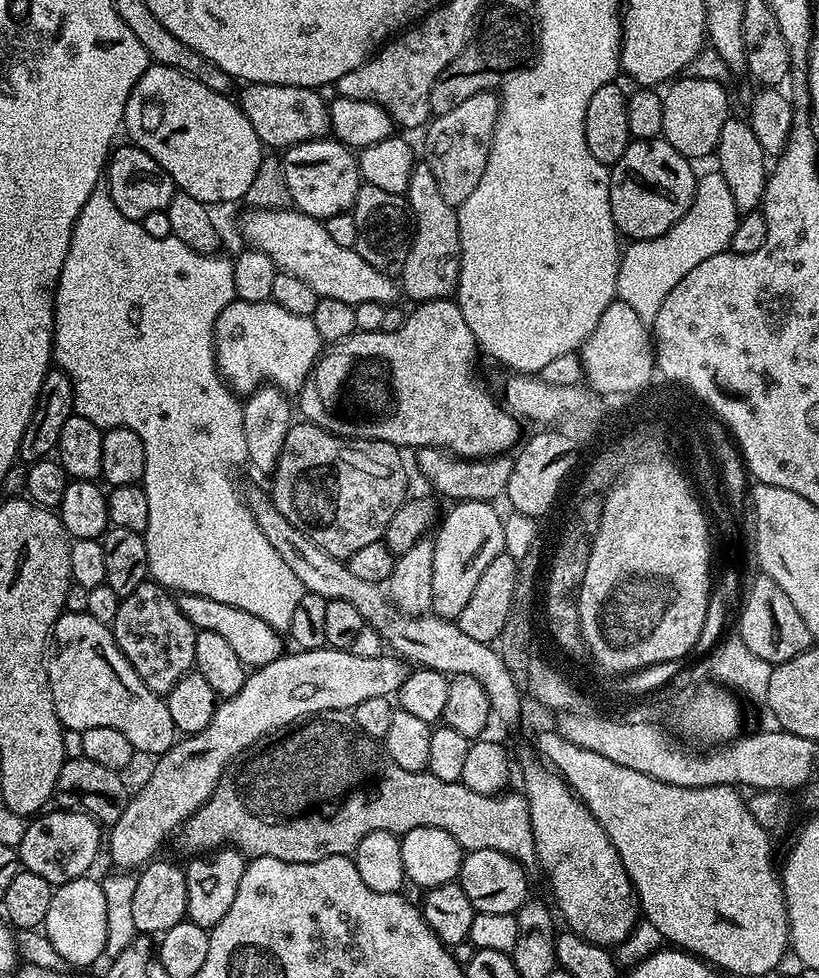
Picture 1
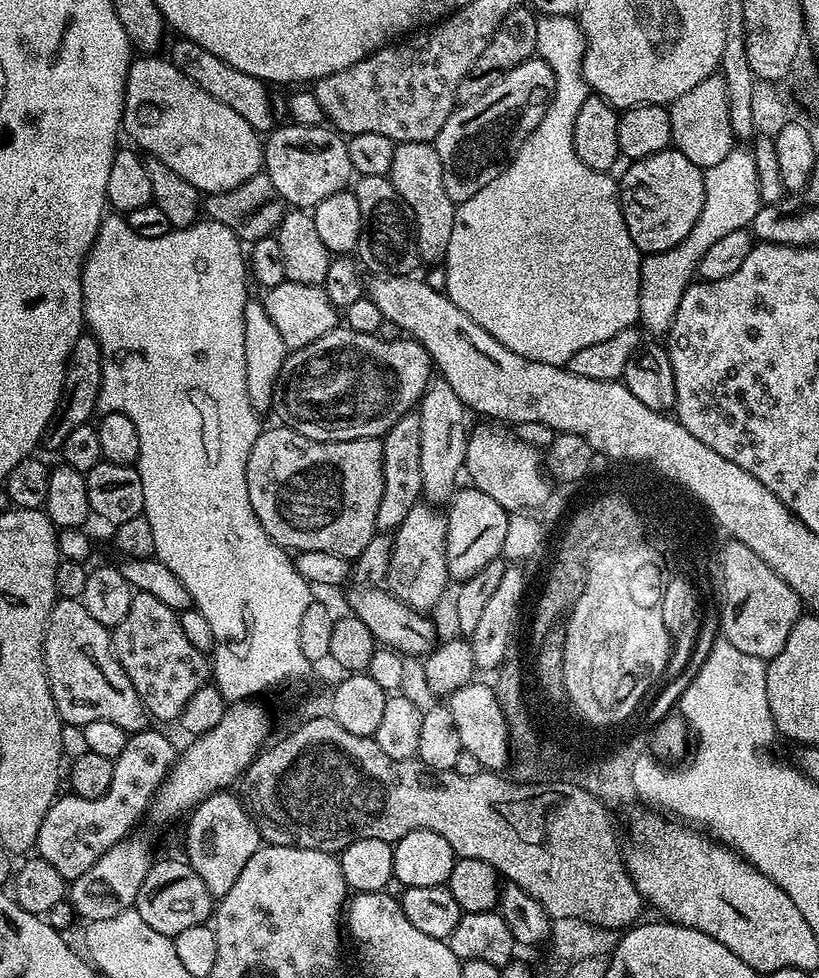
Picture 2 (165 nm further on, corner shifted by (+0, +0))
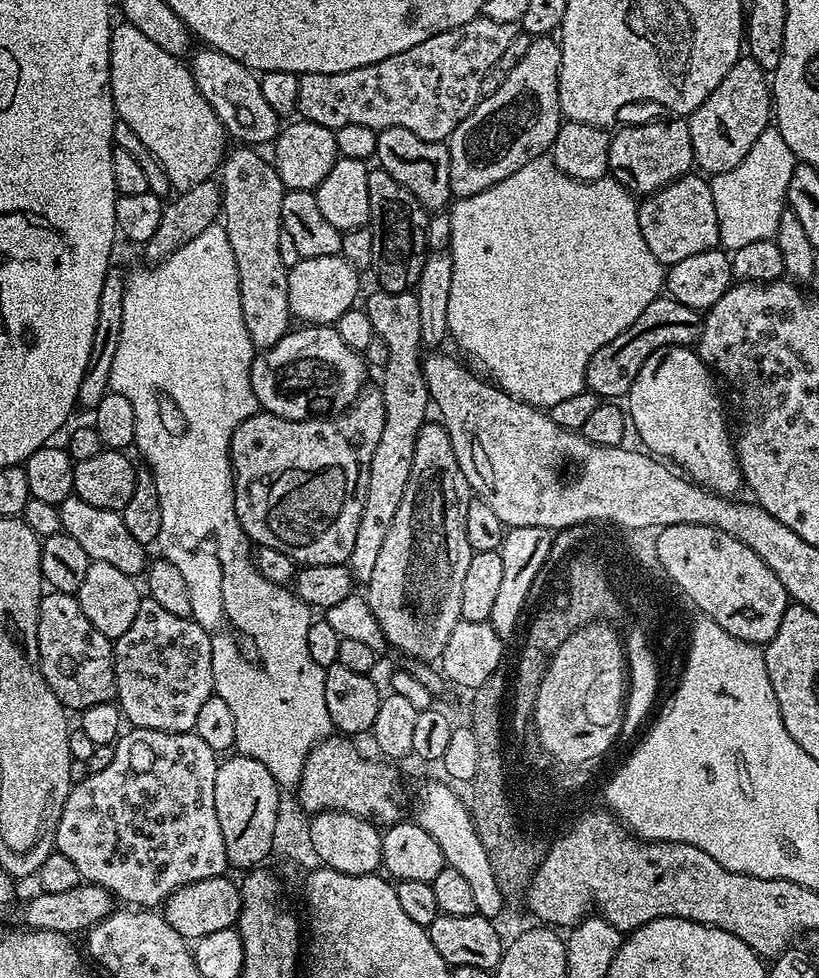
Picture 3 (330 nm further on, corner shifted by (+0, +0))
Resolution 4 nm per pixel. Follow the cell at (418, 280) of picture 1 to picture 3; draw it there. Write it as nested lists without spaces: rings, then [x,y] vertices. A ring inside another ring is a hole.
[[[390,126],[376,133],[376,155],[379,167],[385,168],[390,178],[402,182],[410,194],[422,202],[429,210],[444,210],[453,199],[450,190],[450,154],[447,143],[438,140],[418,138],[418,134],[410,130],[402,130],[402,126]]]

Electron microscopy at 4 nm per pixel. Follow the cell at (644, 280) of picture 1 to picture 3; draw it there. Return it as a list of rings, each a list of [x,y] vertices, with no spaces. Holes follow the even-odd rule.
[[[769,126],[758,134],[754,146],[750,146],[750,154],[746,154],[734,170],[717,172],[711,177],[720,242],[729,253],[737,252],[749,242],[762,242],[775,237],[778,222],[786,211],[790,174],[794,174],[797,163],[790,146],[786,146],[786,138],[782,138],[775,126]]]

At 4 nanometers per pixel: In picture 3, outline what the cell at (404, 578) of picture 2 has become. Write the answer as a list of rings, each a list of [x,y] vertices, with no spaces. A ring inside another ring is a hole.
[[[425,422],[418,434],[418,442],[414,446],[414,466],[410,470],[410,482],[406,482],[406,494],[402,494],[402,503],[398,506],[398,514],[394,514],[394,523],[386,533],[386,542],[382,542],[382,550],[378,553],[374,574],[366,581],[366,599],[374,618],[378,618],[378,626],[382,626],[382,634],[389,645],[392,644],[400,652],[413,656],[416,662],[436,662],[446,650],[446,642],[462,614],[462,585],[466,579],[466,569],[470,566],[473,550],[470,538],[466,538],[466,510],[472,505],[474,493],[472,487],[466,482],[466,474],[458,466],[458,458],[454,458],[454,446],[450,446],[450,434],[444,429],[443,423]]]

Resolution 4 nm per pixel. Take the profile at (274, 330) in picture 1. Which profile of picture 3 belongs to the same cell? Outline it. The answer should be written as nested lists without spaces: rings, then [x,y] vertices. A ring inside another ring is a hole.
[[[345,256],[301,258],[288,269],[288,305],[293,317],[308,326],[335,325],[336,320],[357,303],[360,276],[361,273]]]

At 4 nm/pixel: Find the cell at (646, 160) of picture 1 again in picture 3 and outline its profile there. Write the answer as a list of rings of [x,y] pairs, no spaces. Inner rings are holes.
[[[700,174],[680,176],[665,188],[645,195],[638,204],[638,226],[642,226],[642,238],[646,238],[650,254],[665,266],[682,262],[682,258],[691,258],[693,254],[702,254],[702,250],[721,247],[712,186]]]

